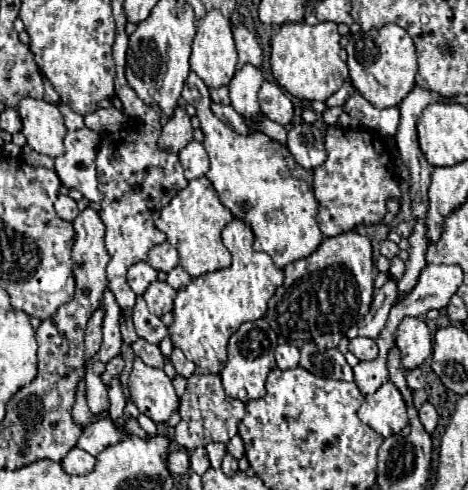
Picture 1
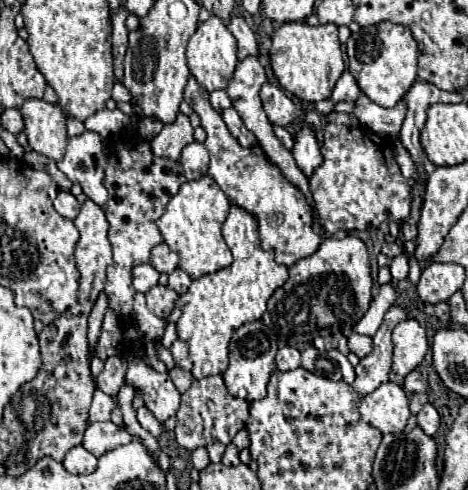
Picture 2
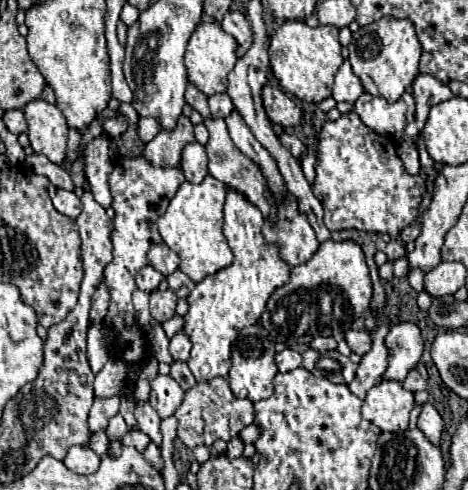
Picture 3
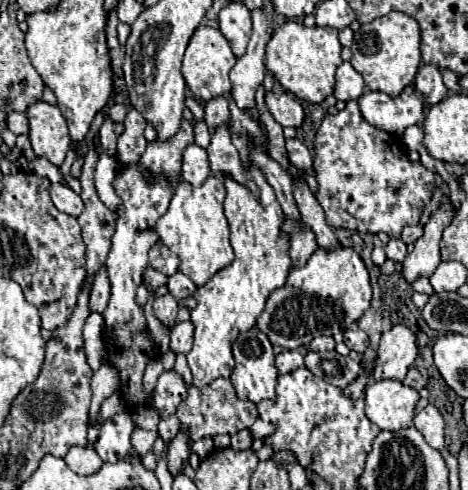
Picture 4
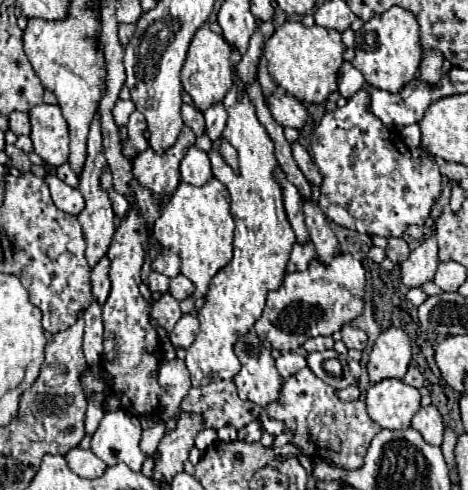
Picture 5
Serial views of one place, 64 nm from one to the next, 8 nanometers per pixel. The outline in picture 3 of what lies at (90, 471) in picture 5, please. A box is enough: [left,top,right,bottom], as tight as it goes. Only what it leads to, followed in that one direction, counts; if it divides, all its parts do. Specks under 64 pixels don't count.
[64,446,100,474]

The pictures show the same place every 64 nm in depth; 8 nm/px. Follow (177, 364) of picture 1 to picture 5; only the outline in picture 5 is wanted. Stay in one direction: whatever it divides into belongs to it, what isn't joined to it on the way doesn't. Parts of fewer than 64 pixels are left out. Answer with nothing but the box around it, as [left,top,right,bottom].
[170,310,200,348]

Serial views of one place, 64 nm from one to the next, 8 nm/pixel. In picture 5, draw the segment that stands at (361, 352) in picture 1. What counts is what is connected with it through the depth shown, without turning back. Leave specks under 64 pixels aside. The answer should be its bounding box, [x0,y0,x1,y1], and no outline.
[342,326,366,350]

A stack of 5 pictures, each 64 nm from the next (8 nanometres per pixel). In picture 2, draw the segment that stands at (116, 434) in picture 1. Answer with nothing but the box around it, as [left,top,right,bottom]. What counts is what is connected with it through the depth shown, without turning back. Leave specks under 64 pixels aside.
[82,422,134,456]

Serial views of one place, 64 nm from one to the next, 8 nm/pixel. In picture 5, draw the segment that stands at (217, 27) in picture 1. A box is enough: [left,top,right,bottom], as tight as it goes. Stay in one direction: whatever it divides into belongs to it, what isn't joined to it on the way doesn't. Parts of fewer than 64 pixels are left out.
[182,26,232,110]

